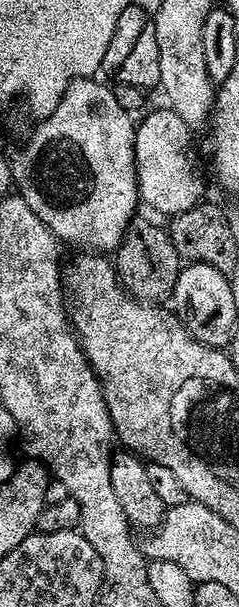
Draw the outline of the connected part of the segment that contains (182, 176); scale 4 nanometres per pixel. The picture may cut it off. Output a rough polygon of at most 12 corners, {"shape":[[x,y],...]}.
{"shape":[[155,109],[135,130],[139,200],[174,215],[204,200],[192,126]]}

